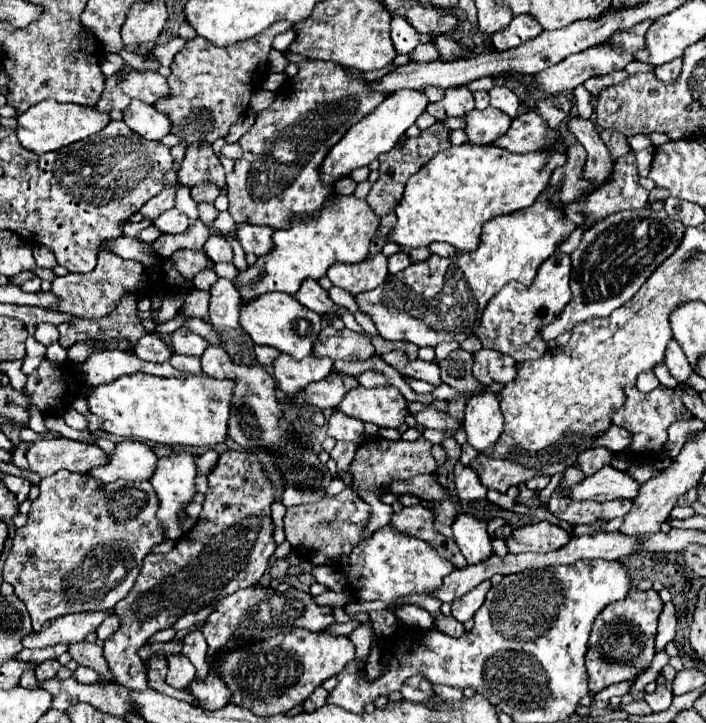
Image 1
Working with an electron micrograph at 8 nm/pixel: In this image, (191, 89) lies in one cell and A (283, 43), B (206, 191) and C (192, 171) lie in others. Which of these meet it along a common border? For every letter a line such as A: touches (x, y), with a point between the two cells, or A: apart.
A: touches (277, 35)
B: apart
C: touches (199, 141)

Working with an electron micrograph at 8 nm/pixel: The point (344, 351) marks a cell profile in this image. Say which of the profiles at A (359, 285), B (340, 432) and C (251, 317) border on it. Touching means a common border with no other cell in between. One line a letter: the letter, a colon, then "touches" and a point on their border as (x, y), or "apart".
A: apart
B: apart
C: touches (316, 339)

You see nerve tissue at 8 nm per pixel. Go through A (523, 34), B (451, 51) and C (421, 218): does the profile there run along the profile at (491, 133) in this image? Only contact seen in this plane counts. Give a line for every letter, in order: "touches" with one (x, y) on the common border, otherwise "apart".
A: apart
B: apart
C: touches (480, 144)

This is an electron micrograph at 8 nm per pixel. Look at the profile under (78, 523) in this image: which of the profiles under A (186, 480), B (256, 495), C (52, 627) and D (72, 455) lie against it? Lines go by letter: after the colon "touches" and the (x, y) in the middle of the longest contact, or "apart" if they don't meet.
A: touches (157, 509)
B: touches (133, 583)
C: touches (71, 613)
D: touches (65, 469)

